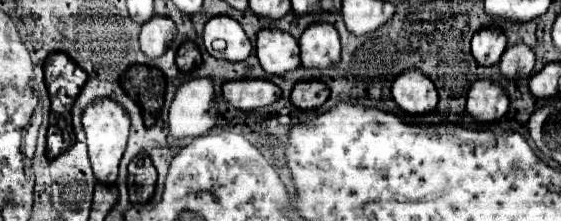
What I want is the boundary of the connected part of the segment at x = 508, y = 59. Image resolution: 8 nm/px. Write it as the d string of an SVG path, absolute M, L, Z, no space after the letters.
M524 44L508 46L506 52L502 54L498 66L500 66L500 74L504 78L508 78L508 80L524 80L534 70L534 52Z

